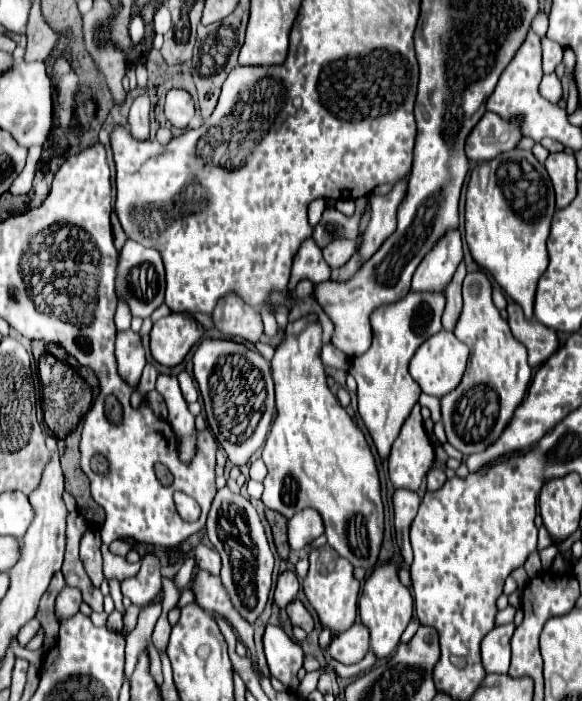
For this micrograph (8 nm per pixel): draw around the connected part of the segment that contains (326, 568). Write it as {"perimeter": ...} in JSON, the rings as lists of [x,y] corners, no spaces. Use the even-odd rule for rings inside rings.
{"perimeter":[[[312,550],[308,560],[310,560],[310,568],[302,584],[308,602],[318,612],[322,626],[330,628],[332,634],[348,630],[356,620],[356,600],[358,600],[358,590],[360,590],[360,582],[354,578],[354,566],[346,562],[346,558],[340,558],[340,556],[320,558],[320,550]]]}

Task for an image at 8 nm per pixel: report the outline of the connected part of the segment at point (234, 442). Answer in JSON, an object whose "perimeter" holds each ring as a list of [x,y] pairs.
{"perimeter":[[[216,338],[202,340],[192,356],[192,362],[194,378],[204,398],[210,430],[226,450],[232,464],[248,464],[248,458],[264,444],[272,422],[274,382],[270,374],[270,362],[244,344]]]}

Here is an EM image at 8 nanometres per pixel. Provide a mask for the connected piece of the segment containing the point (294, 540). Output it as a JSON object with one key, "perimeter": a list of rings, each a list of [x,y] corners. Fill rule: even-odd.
{"perimeter":[[[304,508],[288,520],[290,550],[300,550],[322,534],[324,534],[324,524],[320,514],[314,508]]]}

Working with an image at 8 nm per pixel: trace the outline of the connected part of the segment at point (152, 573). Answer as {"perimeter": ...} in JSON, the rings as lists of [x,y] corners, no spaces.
{"perimeter":[[[146,556],[142,560],[142,568],[134,578],[126,578],[122,582],[122,594],[132,600],[132,604],[146,608],[156,594],[160,592],[160,568],[154,556]]]}

